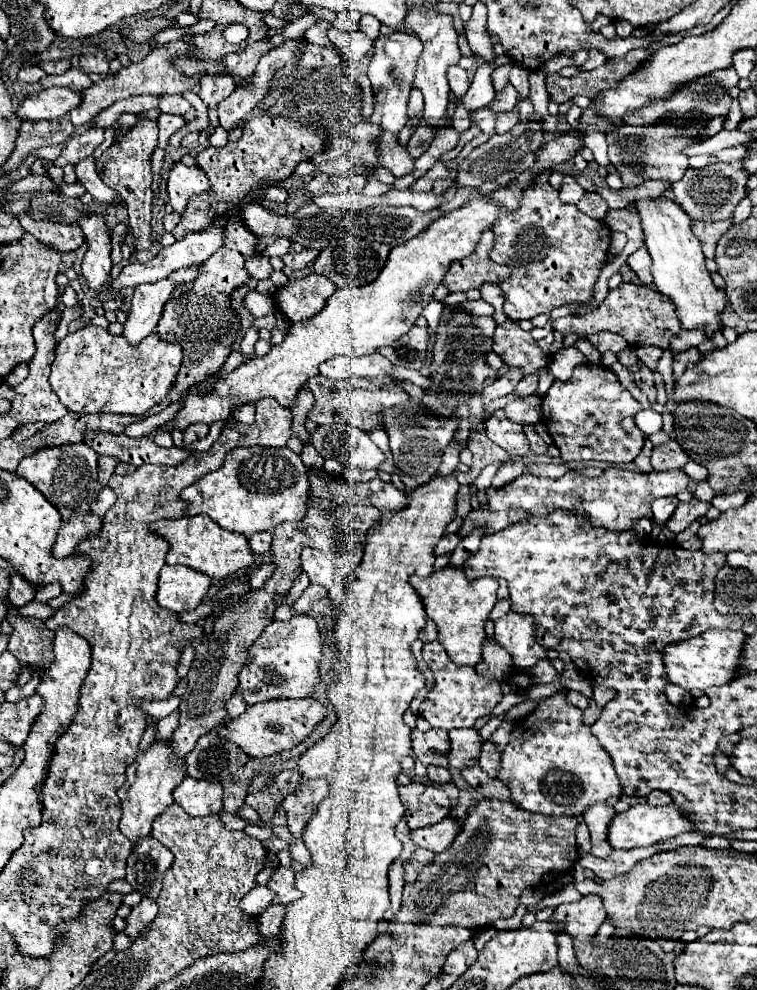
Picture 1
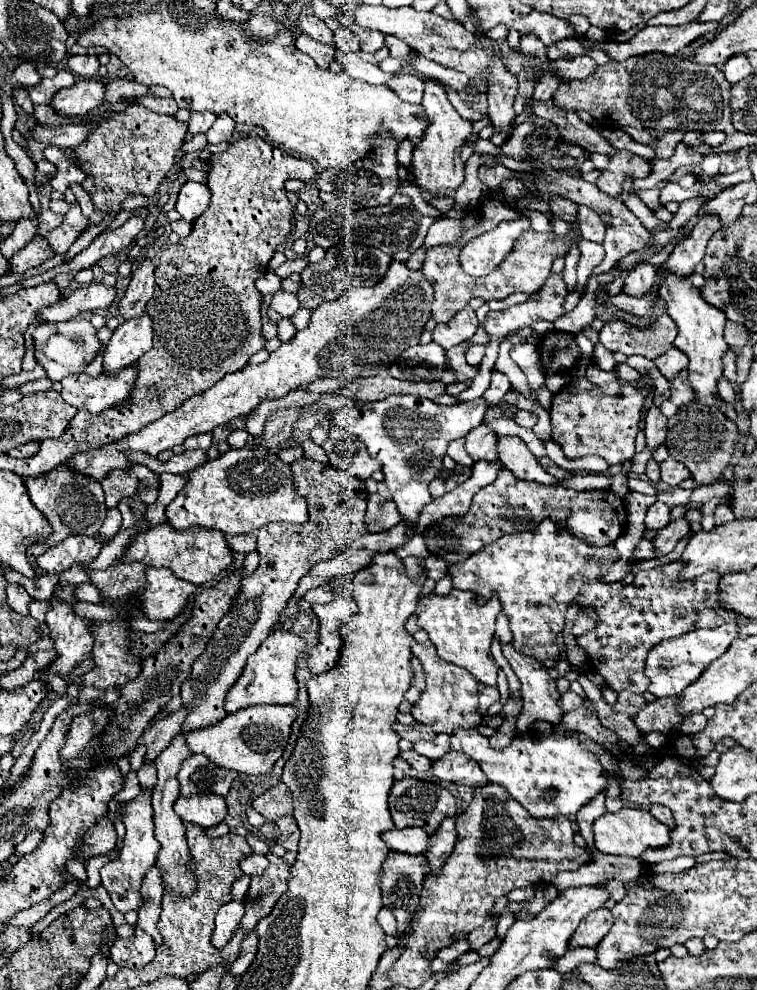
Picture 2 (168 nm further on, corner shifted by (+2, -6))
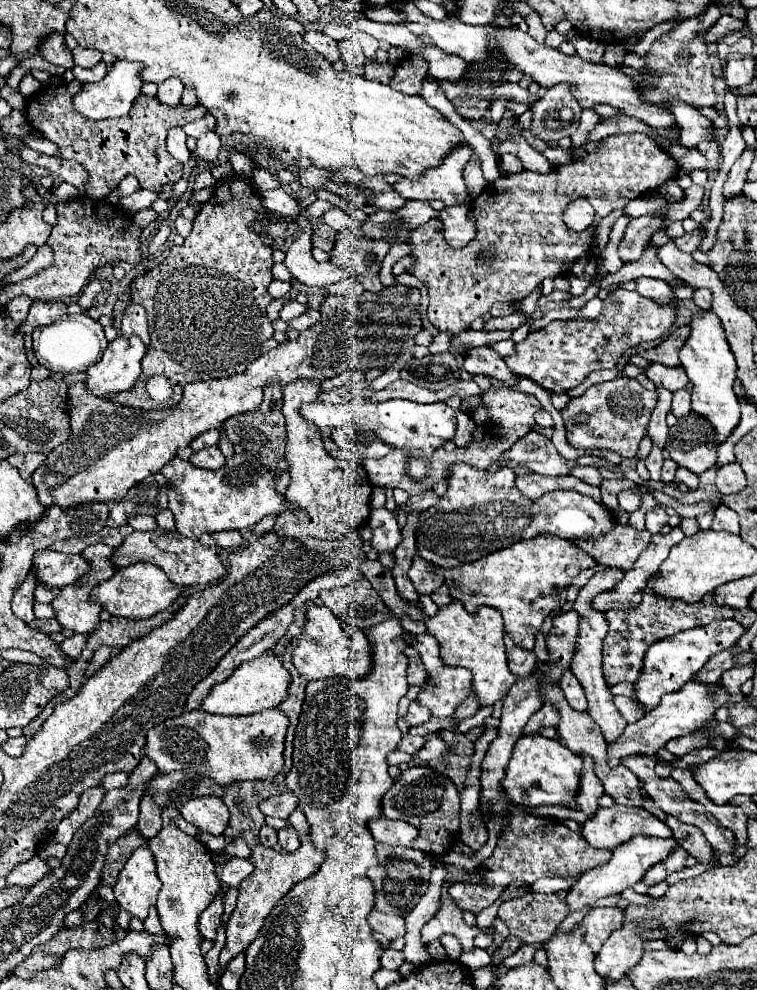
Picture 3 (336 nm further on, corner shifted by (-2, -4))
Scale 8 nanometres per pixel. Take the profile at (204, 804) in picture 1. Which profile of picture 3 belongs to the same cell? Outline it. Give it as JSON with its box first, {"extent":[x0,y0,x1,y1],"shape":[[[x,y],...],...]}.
{"extent":[180,797,228,835],"shape":[[[196,797],[180,807],[180,813],[186,821],[194,823],[202,831],[212,835],[222,835],[228,827],[228,807],[220,797]]]}

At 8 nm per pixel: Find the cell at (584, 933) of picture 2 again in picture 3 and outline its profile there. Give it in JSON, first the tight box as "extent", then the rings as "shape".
{"extent":[580,907,624,954],"shape":[[[594,907],[588,915],[580,921],[584,931],[584,943],[590,945],[594,954],[597,954],[604,941],[610,937],[614,929],[618,929],[624,921],[624,915],[618,907]]]}

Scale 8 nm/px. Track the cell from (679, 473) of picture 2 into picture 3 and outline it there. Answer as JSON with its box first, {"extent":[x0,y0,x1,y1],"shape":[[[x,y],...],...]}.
{"extent":[674,467,700,489],"shape":[[[680,467],[680,469],[676,471],[676,477],[674,477],[674,481],[676,481],[676,483],[684,483],[684,485],[688,485],[690,489],[696,489],[696,487],[700,485],[700,481],[698,481],[698,475],[694,475],[692,471],[688,471],[688,469],[684,469],[684,467]]]}

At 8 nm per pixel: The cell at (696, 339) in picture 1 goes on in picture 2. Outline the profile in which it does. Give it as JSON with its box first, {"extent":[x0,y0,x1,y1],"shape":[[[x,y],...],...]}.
{"extent":[656,347,688,379],"shape":[[[672,347],[670,351],[666,351],[664,355],[660,355],[656,361],[658,371],[666,377],[666,379],[674,379],[680,371],[684,371],[688,367],[688,357],[684,357],[682,351],[678,351],[676,347]]]}

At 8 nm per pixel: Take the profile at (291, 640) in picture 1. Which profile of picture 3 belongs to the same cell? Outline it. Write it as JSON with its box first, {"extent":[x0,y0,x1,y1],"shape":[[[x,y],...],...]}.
{"extent":[202,651,290,715],"shape":[[[270,651],[262,653],[260,657],[240,665],[226,681],[218,683],[208,697],[202,701],[202,711],[216,713],[216,715],[252,715],[264,709],[278,707],[288,697],[290,687],[290,673],[284,667],[282,659]]]}

